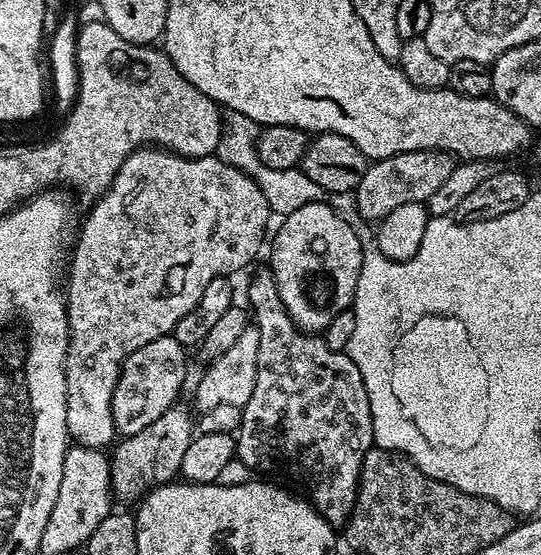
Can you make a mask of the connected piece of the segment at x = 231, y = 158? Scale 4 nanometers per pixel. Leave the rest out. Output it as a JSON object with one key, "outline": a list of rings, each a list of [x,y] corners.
{"outline":[[[228,113],[215,155],[219,160],[241,170],[257,182],[262,194],[265,195],[266,204],[274,215],[284,216],[292,213],[293,210],[301,209],[305,205],[322,201],[325,196],[323,188],[319,187],[317,182],[310,181],[309,176],[301,168],[276,170],[273,167],[265,166],[261,162],[256,154],[256,138],[259,136],[260,127],[259,124],[243,114]]]}

